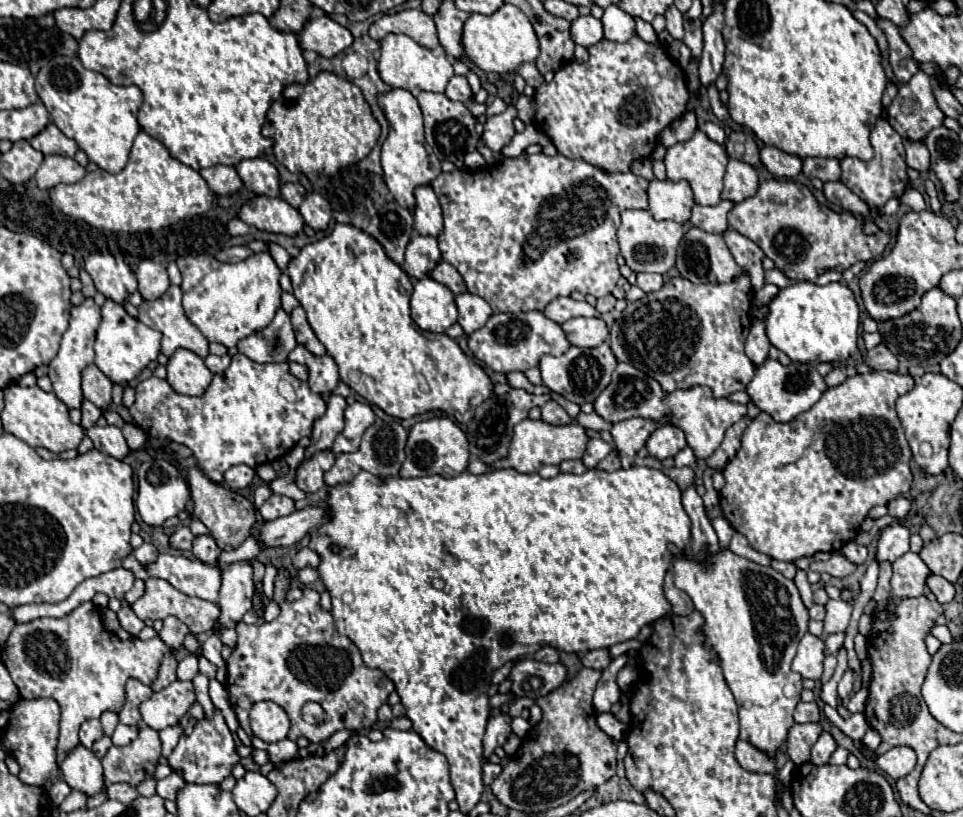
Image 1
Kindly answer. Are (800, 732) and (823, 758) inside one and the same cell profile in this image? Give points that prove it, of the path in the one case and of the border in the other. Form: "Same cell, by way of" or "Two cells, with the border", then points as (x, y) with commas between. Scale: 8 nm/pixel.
Two cells, with the border (810, 762), (811, 749), (813, 748), (813, 745), (817, 742), (817, 739), (821, 736), (821, 733), (823, 733), (824, 730)

